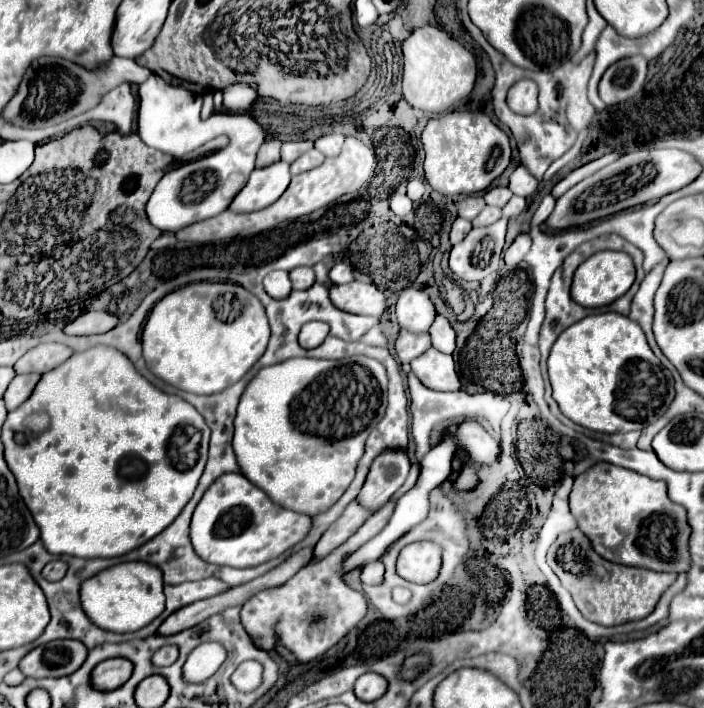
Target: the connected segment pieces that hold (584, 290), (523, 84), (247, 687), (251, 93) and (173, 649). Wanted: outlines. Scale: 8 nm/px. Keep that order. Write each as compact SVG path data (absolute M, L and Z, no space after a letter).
M603 250L593 254L591 258L587 258L573 276L573 286L571 286L571 298L585 306L585 308L601 308L601 306L609 306L611 302L615 302L617 298L621 298L631 284L635 282L635 266L631 256L627 256L625 252L611 252L611 250Z
M519 80L507 94L507 106L521 116L537 112L537 86L533 80Z
M247 660L243 664L237 666L237 670L231 676L231 684L239 690L239 692L253 692L259 688L263 680L263 666L255 660Z
M231 84L221 90L223 108L227 112L247 112L247 108L257 100L257 90L253 84Z
M163 646L163 648L159 648L159 650L153 654L151 662L153 662L155 666L171 666L177 658L179 658L179 648L177 648L177 646Z

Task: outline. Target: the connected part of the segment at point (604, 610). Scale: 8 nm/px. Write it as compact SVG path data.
M581 530L561 534L549 548L547 564L559 576L563 588L569 590L579 612L587 620L601 626L619 626L619 624L647 618L655 610L661 594L677 578L677 574L673 572L671 574L651 572L645 568L631 568L631 566L607 562L593 552L587 536Z

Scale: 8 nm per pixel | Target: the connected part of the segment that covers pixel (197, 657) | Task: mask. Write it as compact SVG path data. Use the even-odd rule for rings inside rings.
M205 642L189 654L183 666L183 680L189 684L203 684L221 668L223 662L225 648L217 642Z

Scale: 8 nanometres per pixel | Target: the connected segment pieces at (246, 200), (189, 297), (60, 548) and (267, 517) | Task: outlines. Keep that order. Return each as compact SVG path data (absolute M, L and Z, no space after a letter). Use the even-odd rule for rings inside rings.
M275 162L265 168L255 168L245 188L231 202L235 212L255 212L273 204L289 186L291 174L287 162Z
M193 282L169 292L151 310L143 334L147 368L191 394L217 394L233 386L265 352L269 324L263 304L233 282Z
M93 346L73 354L61 366L41 376L29 400L15 412L9 412L1 440L5 446L5 462L41 530L43 546L57 556L115 558L163 532L191 500L207 462L209 434L203 416L191 404L157 390L119 350ZM33 412L49 414L51 424L47 430L33 434L23 428L23 420ZM15 430L27 432L25 446L17 446L11 440Z
M239 472L221 474L203 494L191 518L191 544L199 558L217 566L251 568L299 544L311 530L311 516L273 504Z

